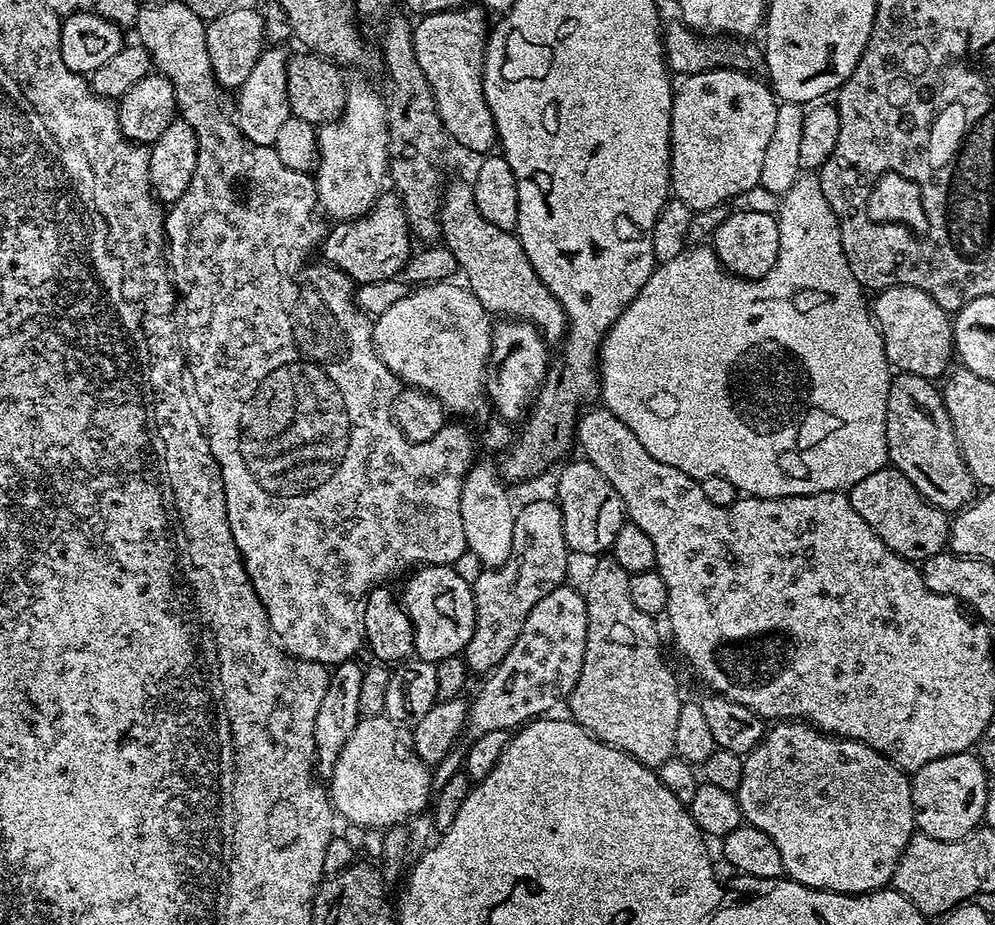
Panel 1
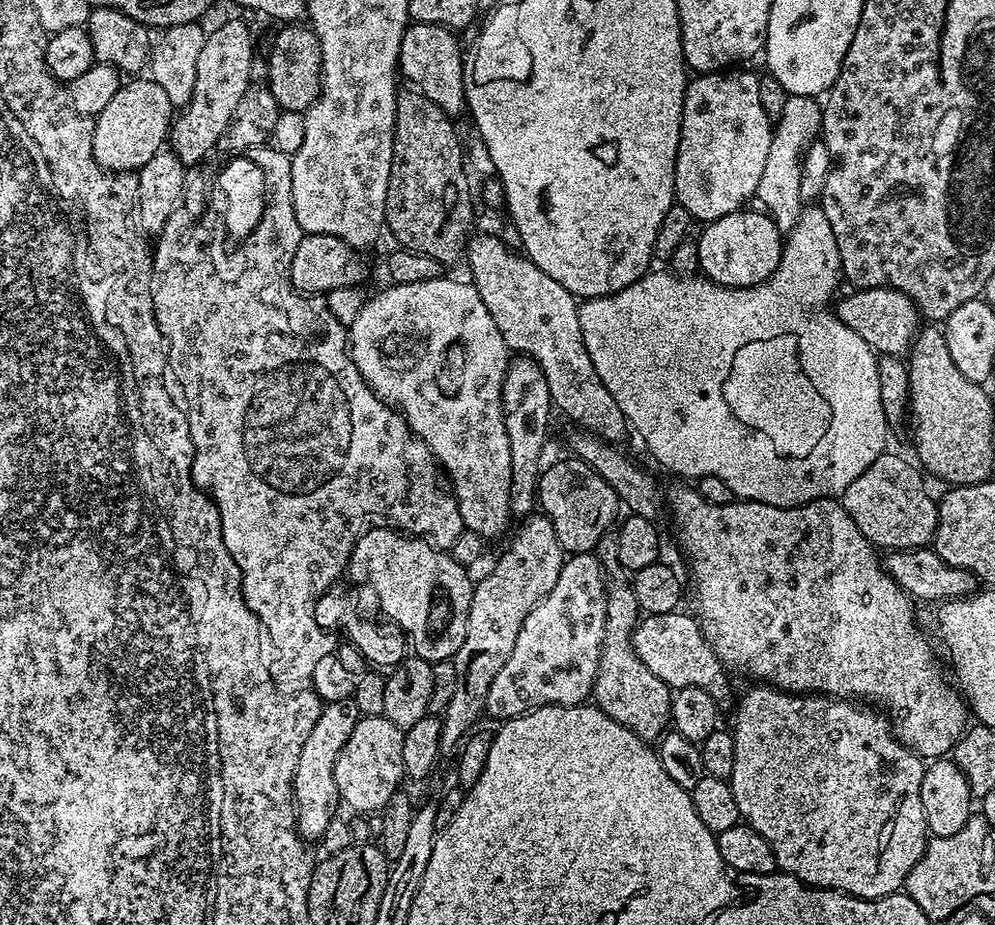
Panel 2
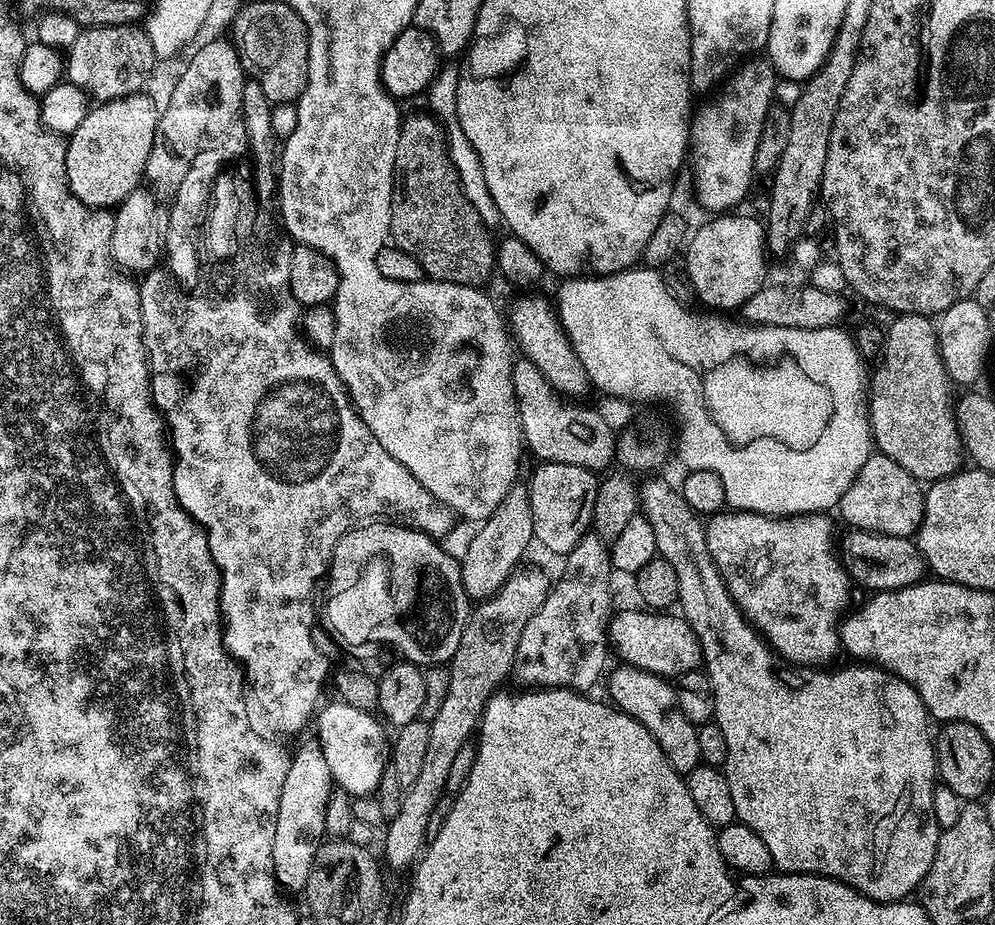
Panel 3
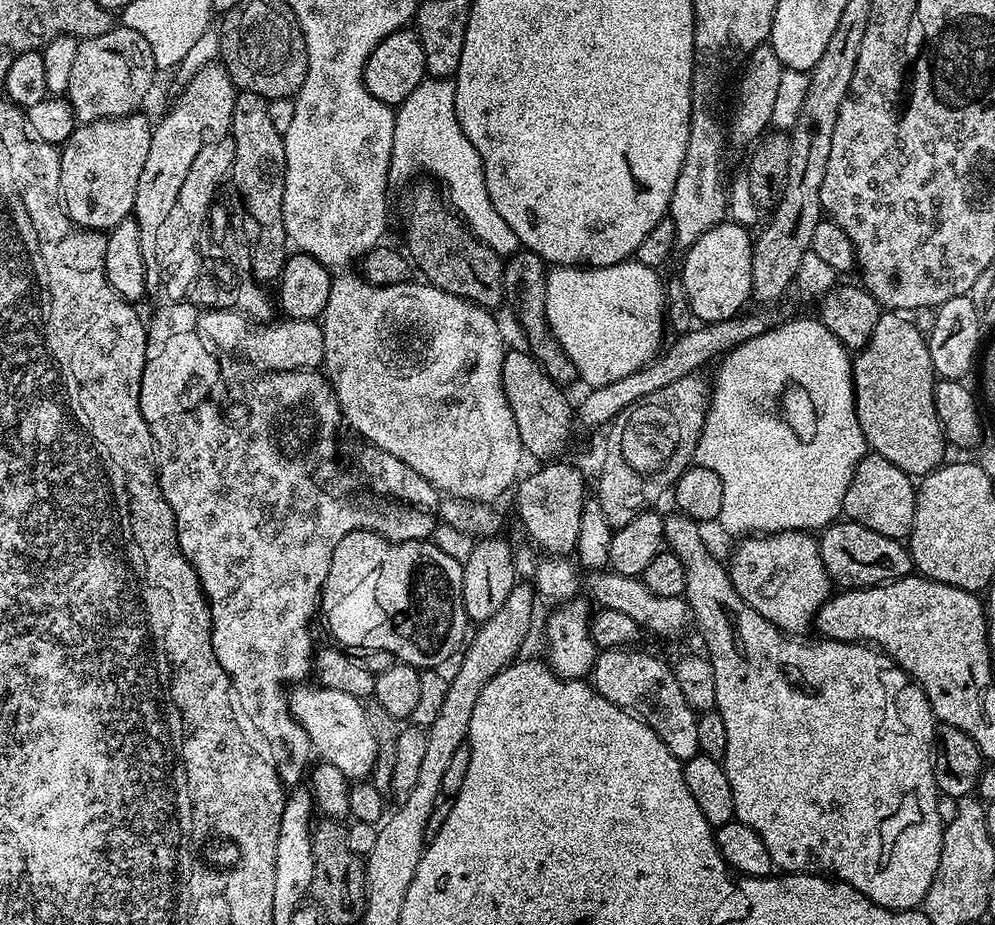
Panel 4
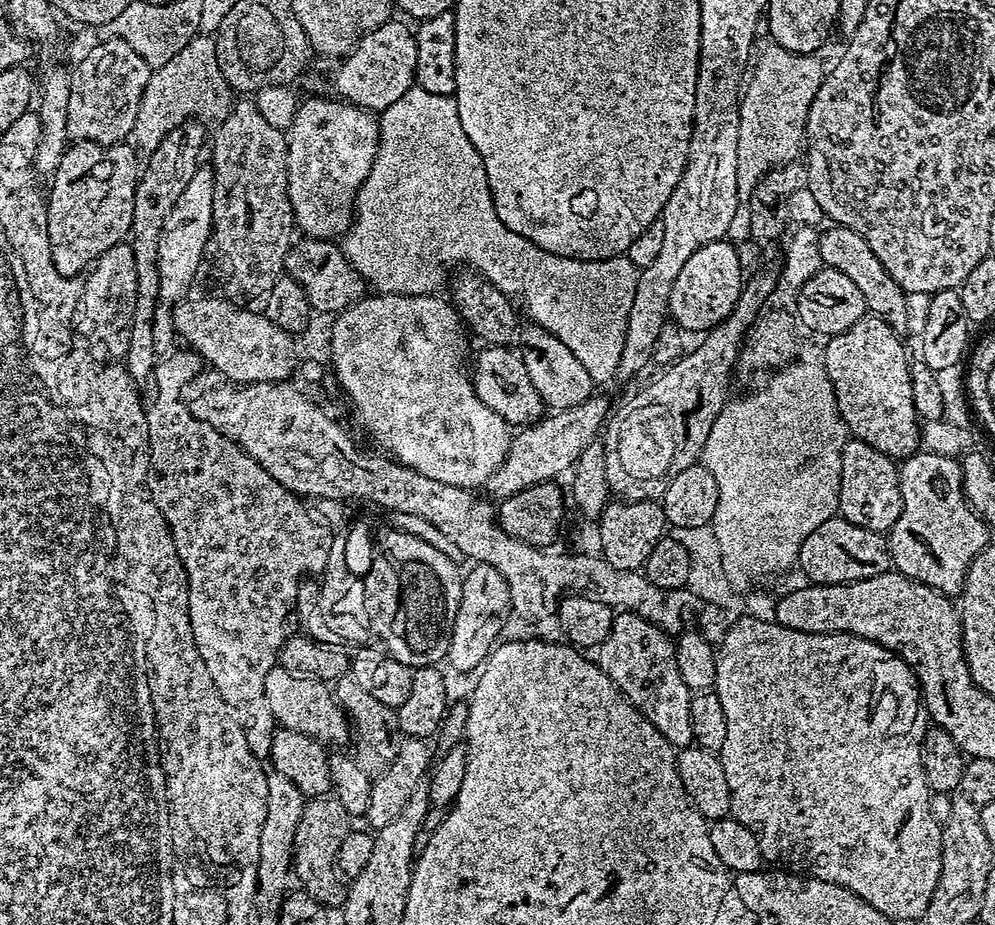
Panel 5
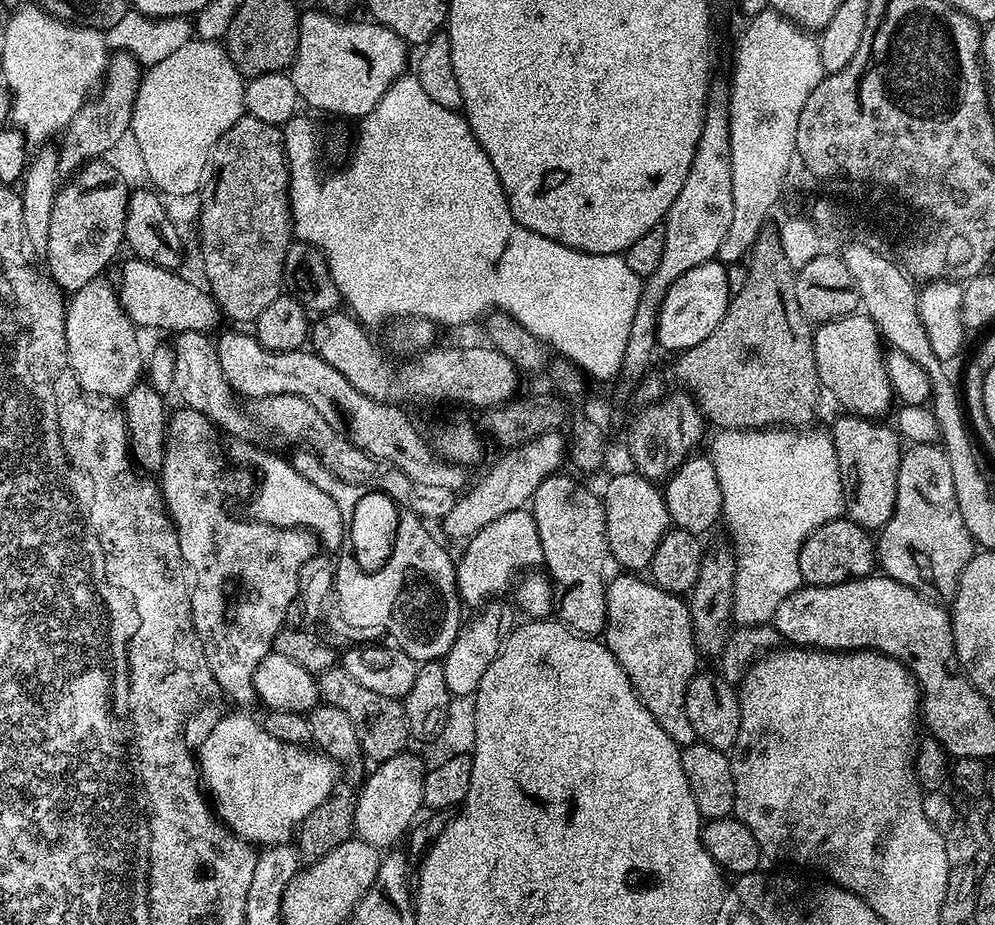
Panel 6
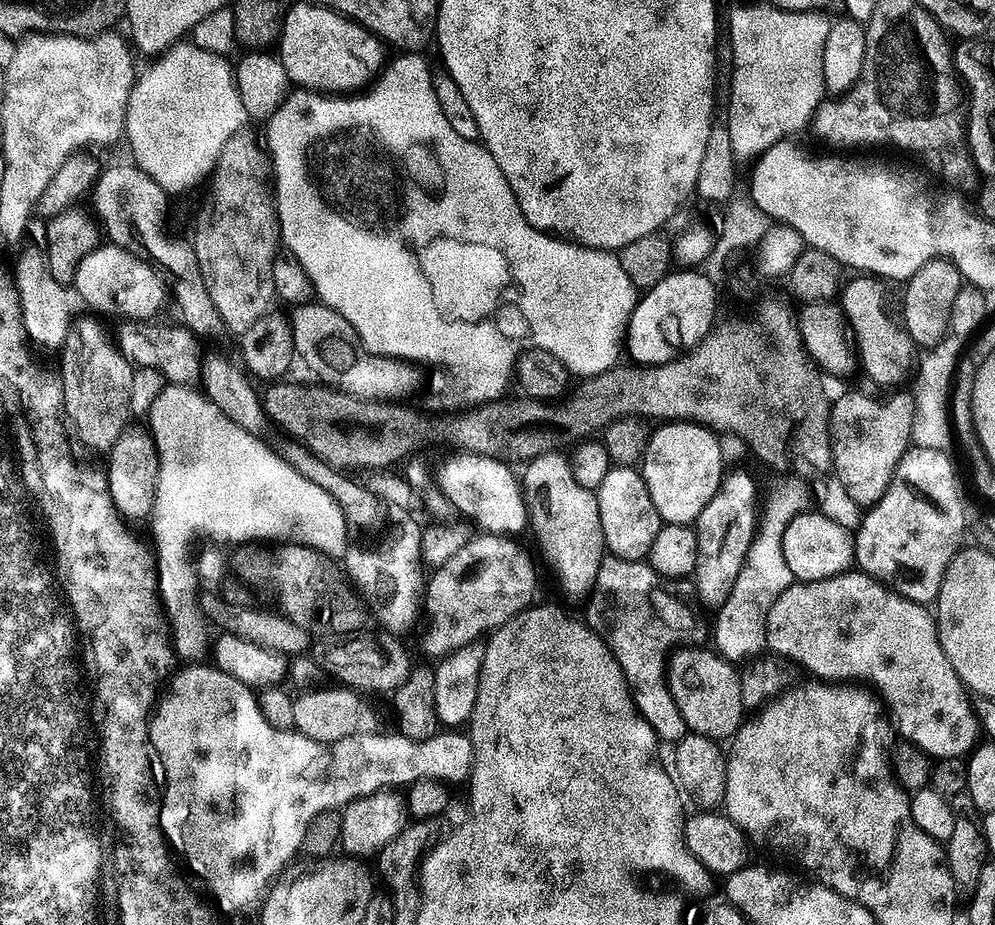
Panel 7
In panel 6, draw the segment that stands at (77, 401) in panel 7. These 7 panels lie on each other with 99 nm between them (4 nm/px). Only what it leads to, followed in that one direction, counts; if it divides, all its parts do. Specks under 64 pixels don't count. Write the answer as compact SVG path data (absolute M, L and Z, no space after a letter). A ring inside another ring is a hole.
M107 279L91 280L82 290L71 293L64 309L64 329L66 330L66 350L68 361L76 375L76 382L85 393L97 392L100 396L109 396L110 399L119 401L131 390L133 386L141 383L142 369L146 360L140 357L140 344L136 341L138 329L132 319L124 312L120 305L117 289L107 284Z

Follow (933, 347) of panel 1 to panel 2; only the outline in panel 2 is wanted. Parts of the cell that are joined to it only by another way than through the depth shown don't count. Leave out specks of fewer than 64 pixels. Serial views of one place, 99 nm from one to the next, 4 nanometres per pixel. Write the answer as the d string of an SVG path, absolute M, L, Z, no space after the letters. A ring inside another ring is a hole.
M862 288L849 291L849 296L841 295L834 311L840 320L858 338L862 338L879 355L903 357L911 349L912 341L922 324L922 317L916 310L916 303L896 288Z

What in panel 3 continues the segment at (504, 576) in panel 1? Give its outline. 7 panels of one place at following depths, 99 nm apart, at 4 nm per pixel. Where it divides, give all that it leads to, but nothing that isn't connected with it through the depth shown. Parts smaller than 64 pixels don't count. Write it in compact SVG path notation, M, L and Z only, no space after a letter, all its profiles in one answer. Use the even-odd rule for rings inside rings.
M517 567L493 596L479 601L471 609L462 642L458 642L458 650L452 656L448 668L450 690L446 690L446 702L442 702L438 715L428 726L426 758L422 758L422 770L418 770L418 778L405 787L398 814L394 814L394 818L387 821L383 829L385 861L388 859L392 864L412 866L425 851L428 840L426 825L430 823L434 806L438 806L440 799L446 795L450 766L458 750L462 750L462 746L473 739L488 699L496 695L504 679L509 679L518 650L518 638L522 638L526 622L534 618L534 614L538 614L538 606L546 602L553 581L548 580L547 574L540 568L524 567Z

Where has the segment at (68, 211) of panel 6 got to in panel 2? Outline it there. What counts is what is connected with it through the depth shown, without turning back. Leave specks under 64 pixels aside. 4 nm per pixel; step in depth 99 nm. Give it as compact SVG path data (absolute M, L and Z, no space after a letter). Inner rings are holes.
M151 78L129 80L132 80L129 84L128 81L121 83L106 110L96 115L92 125L92 156L101 168L110 172L135 173L146 166L146 162L165 147L174 119L174 105L158 82Z

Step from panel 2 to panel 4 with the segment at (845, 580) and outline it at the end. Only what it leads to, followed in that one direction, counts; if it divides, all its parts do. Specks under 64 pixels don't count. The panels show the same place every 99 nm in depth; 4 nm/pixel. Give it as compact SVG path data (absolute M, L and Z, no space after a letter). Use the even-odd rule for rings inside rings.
M811 531L806 532L769 532L752 534L741 539L732 556L732 564L727 565L728 575L732 577L732 585L738 595L750 605L762 618L766 618L781 632L799 637L807 628L813 627L820 607L828 601L834 585L826 574L826 566L822 566L819 539Z

